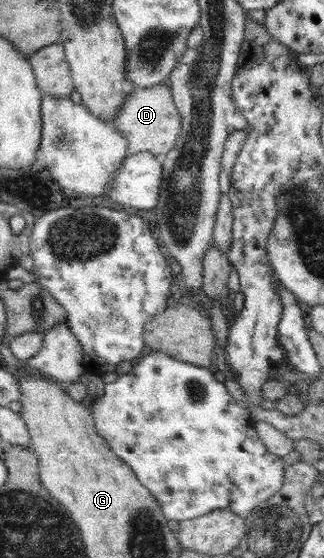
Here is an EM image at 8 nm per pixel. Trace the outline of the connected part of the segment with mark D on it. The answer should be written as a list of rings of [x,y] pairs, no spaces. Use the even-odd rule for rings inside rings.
[[[159,84],[148,88],[135,88],[126,99],[122,110],[111,123],[130,143],[128,155],[139,152],[151,152],[158,158],[175,150],[182,135],[182,115],[174,102],[172,89]]]

